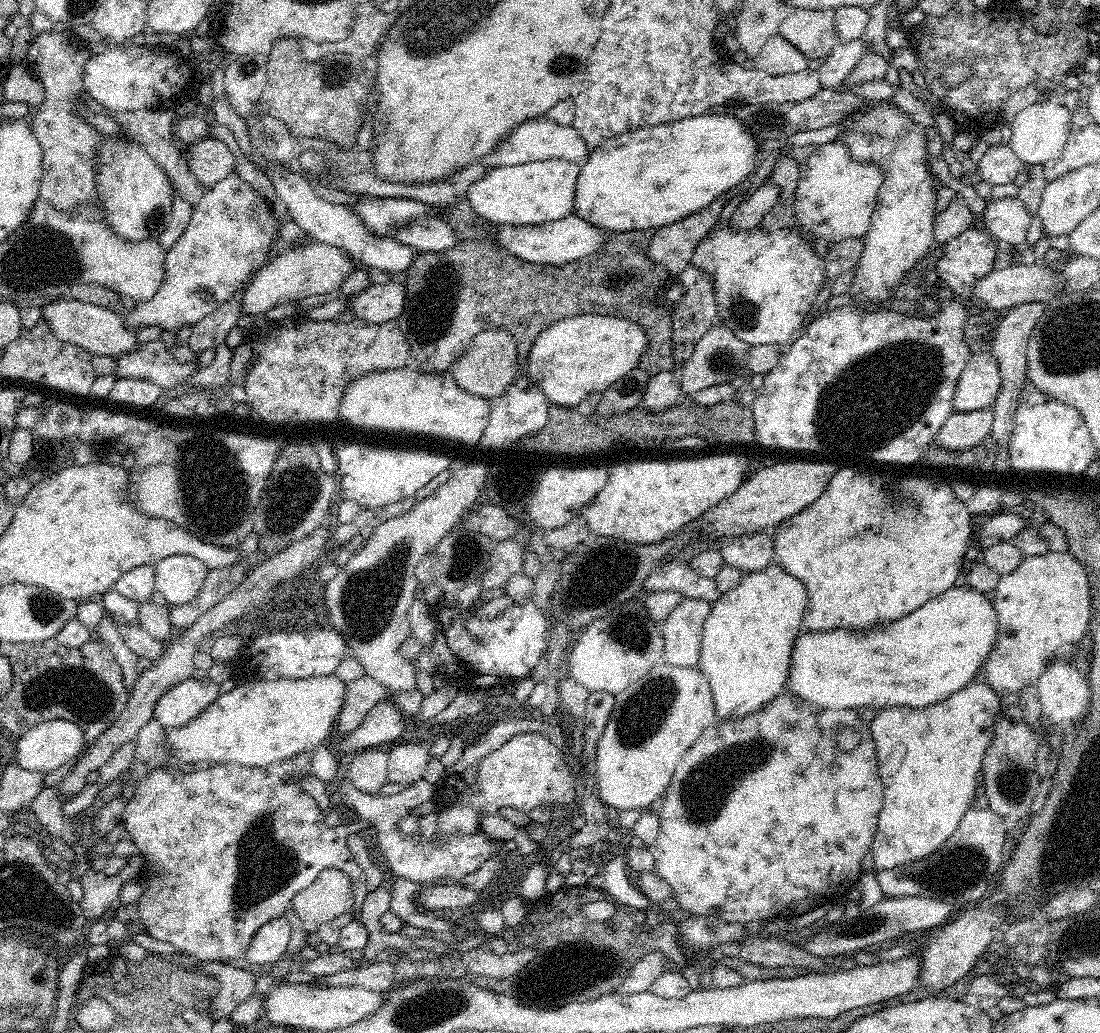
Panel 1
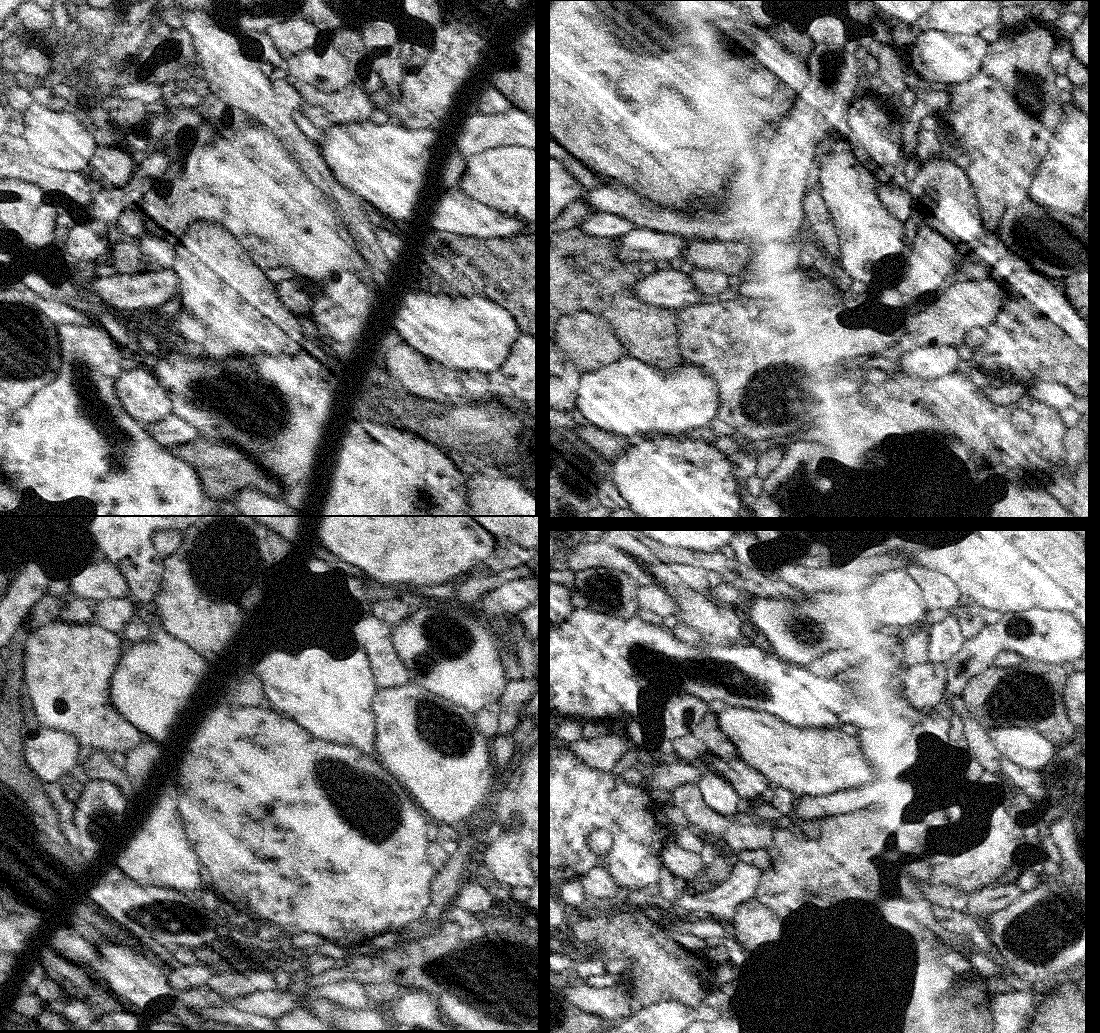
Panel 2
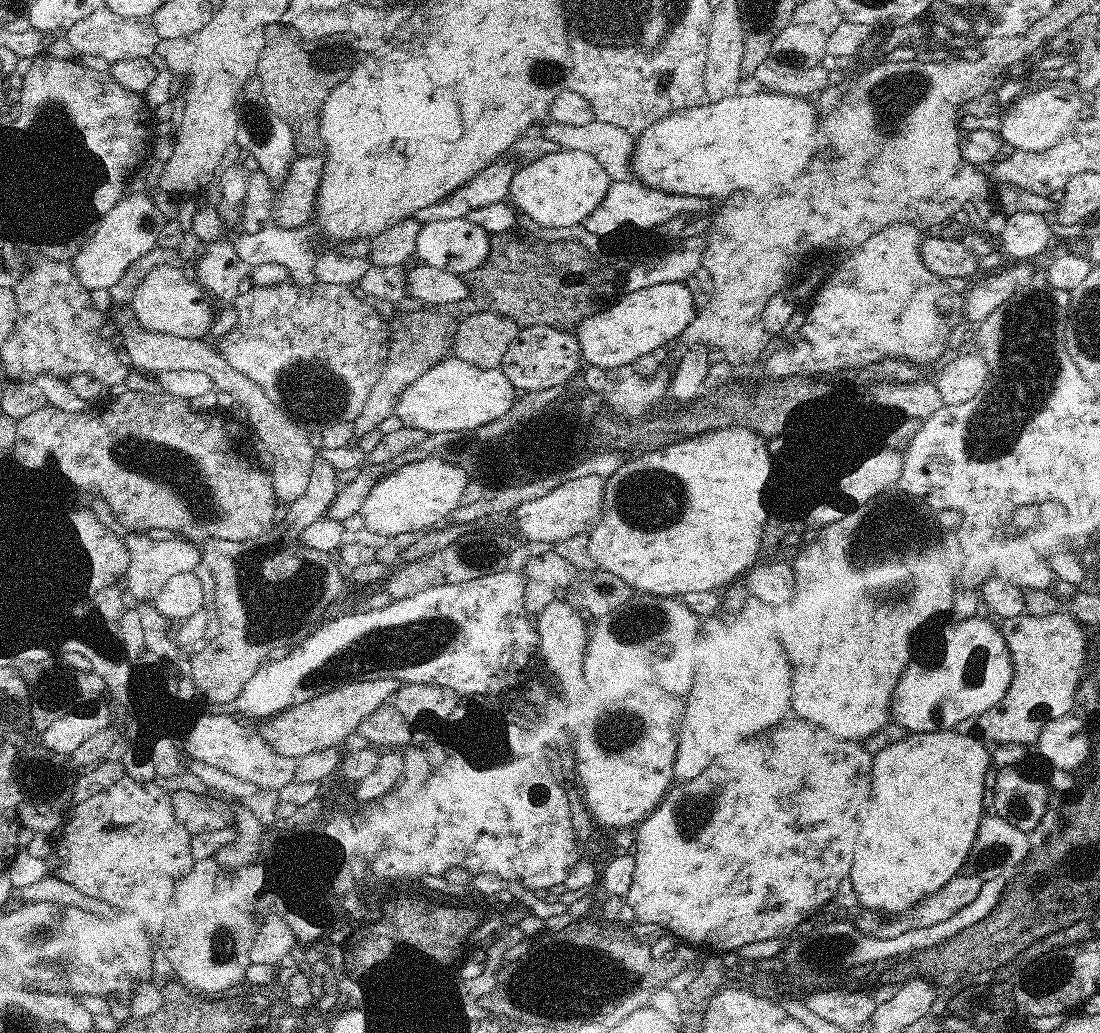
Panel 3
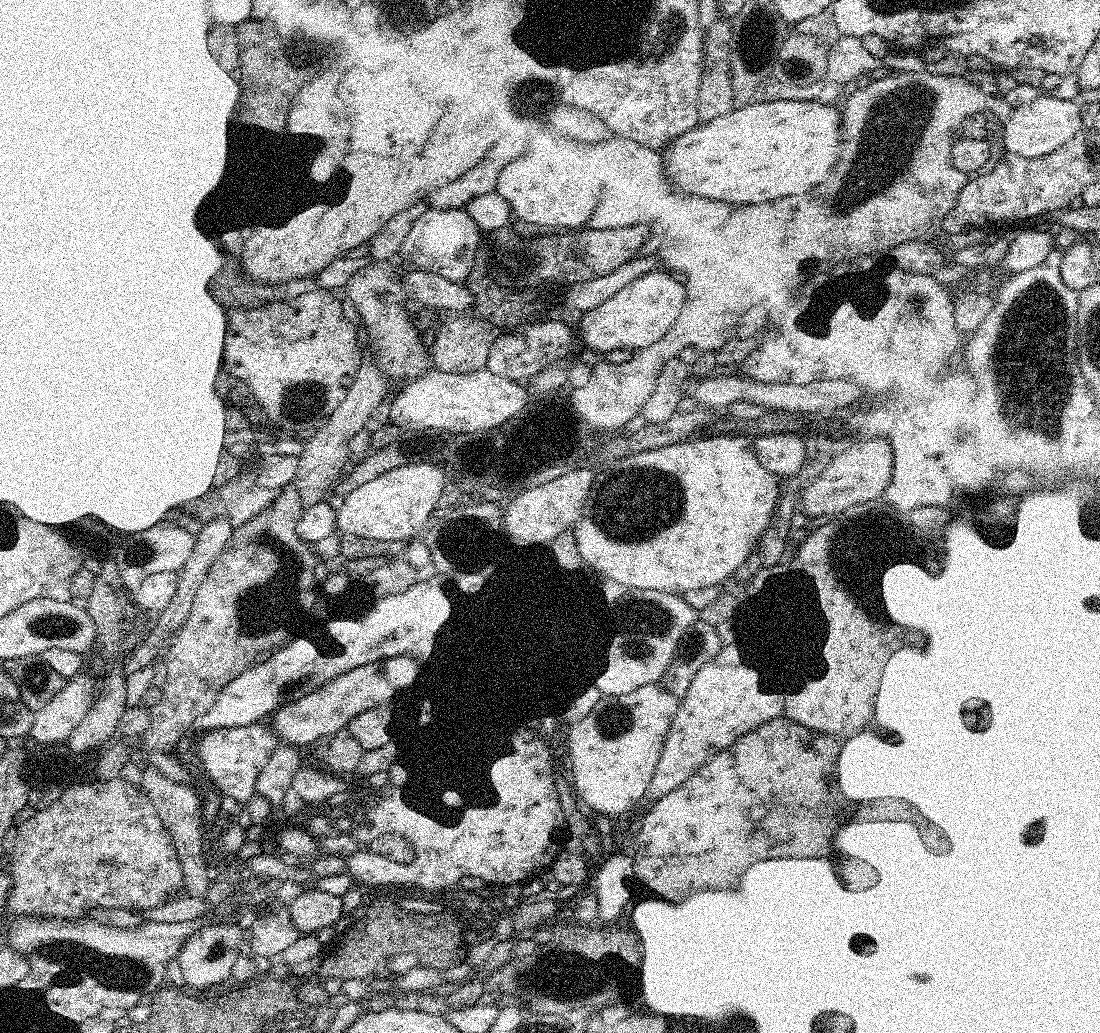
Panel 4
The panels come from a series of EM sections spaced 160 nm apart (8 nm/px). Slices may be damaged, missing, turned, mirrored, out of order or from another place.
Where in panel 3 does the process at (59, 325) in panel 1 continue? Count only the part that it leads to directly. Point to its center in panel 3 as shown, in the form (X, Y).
(292, 454)

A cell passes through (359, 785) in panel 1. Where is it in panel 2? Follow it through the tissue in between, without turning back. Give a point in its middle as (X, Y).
(721, 796)

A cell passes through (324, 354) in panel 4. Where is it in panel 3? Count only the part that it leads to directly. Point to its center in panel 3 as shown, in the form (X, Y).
(315, 352)

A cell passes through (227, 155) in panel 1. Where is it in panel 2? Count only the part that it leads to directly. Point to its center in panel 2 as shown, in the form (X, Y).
(873, 121)

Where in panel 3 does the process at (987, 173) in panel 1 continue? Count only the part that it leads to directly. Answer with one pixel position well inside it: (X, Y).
(977, 148)

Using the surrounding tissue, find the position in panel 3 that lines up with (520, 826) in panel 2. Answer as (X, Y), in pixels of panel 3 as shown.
(550, 825)

